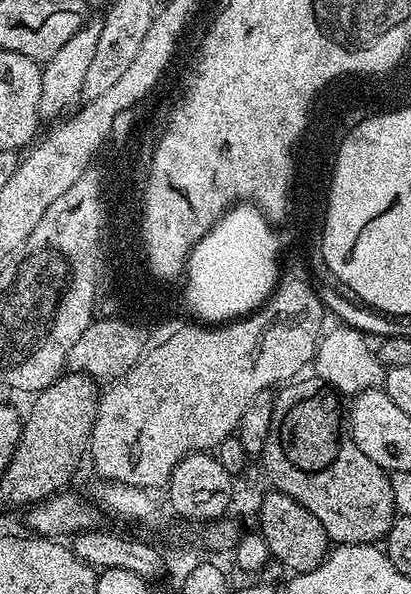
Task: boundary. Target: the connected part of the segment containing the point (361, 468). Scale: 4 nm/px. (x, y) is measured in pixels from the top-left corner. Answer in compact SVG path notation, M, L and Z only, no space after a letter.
M348 433L335 447L327 447L335 455L319 455L321 459L299 459L299 455L285 455L281 445L271 441L267 459L273 479L270 486L287 494L317 517L324 526L330 542L335 545L361 543L375 545L386 540L389 529L395 524L395 491L391 488L392 476L377 466L353 441Z

